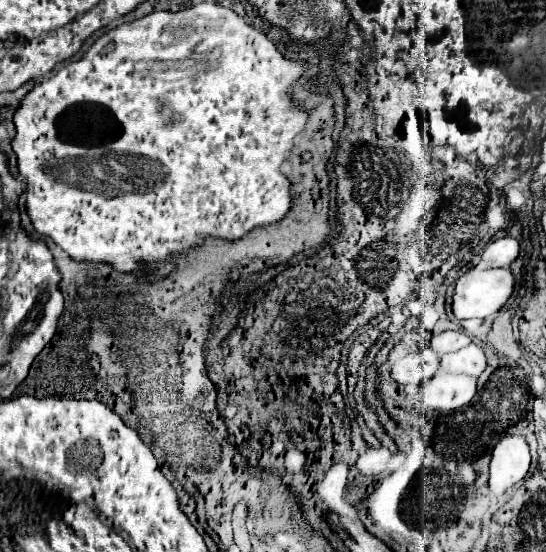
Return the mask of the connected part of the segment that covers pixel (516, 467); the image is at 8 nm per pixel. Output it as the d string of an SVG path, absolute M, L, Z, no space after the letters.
M522 435L502 437L494 449L490 459L490 489L496 495L502 495L506 489L516 485L526 477L530 467L530 451L528 443Z

